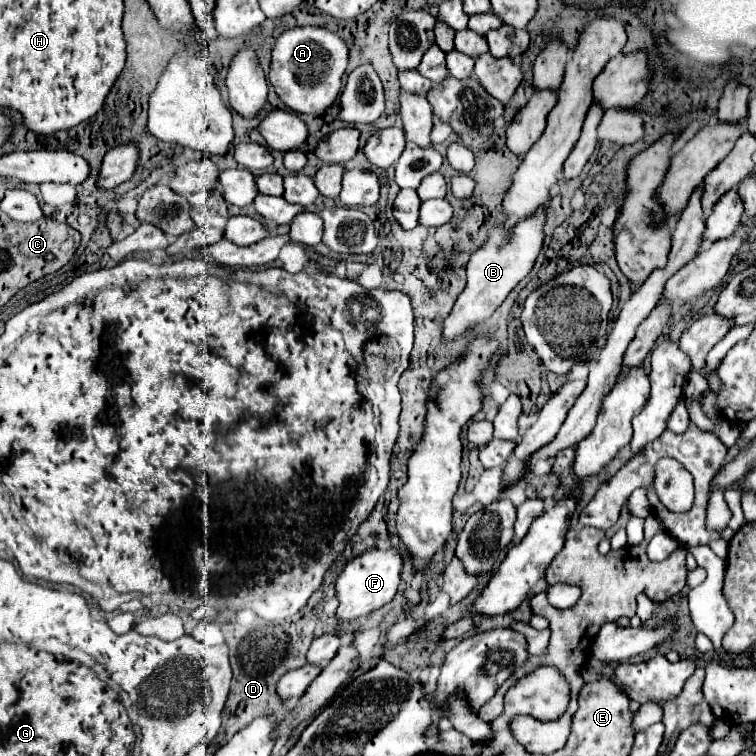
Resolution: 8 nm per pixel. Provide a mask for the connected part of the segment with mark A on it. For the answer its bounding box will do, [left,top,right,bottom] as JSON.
[268,26,348,114]

